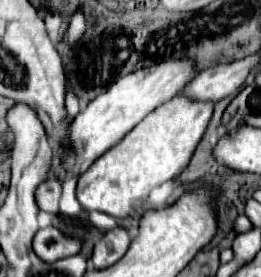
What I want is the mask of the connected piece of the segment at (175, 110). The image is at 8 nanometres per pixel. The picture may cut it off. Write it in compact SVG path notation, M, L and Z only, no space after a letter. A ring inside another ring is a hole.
M175 95L157 107L79 177L77 199L81 207L85 211L103 211L111 217L127 217L133 201L147 199L153 187L181 175L209 125L213 107L215 103L191 103L183 95Z

